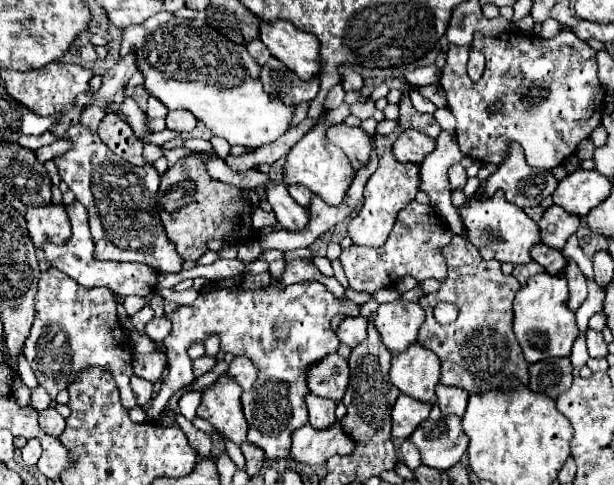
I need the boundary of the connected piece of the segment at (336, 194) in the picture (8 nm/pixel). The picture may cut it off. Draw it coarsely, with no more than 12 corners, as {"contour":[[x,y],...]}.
{"contour":[[321,118],[287,154],[285,184],[337,206],[353,180]]}

